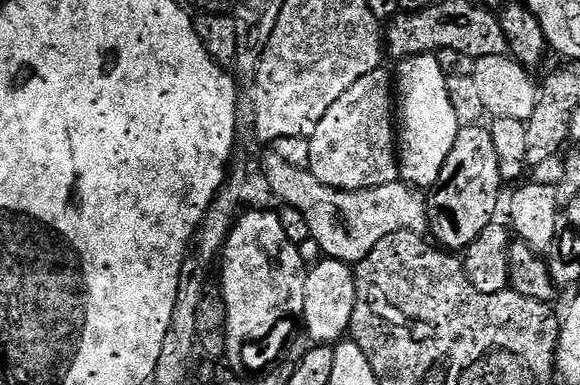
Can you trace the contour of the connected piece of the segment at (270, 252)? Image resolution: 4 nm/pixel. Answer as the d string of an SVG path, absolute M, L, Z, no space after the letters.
M243 211L234 223L234 229L226 240L226 247L222 249L220 268L222 264L222 285L220 291L226 303L226 350L234 358L241 357L242 347L250 338L261 336L267 332L270 324L278 316L286 319L297 317L304 310L304 286L308 266L300 254L298 245L288 242L284 229L280 227L277 211L249 212Z

